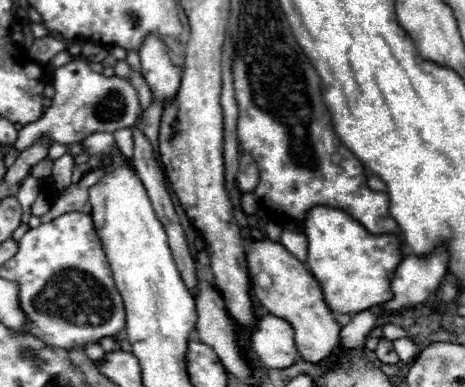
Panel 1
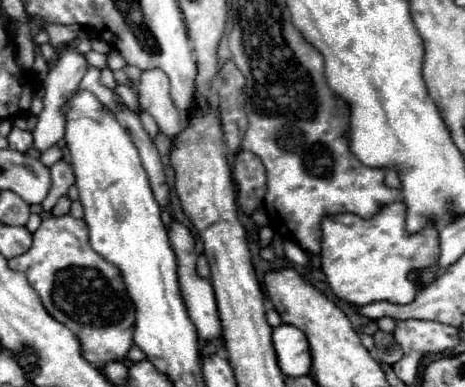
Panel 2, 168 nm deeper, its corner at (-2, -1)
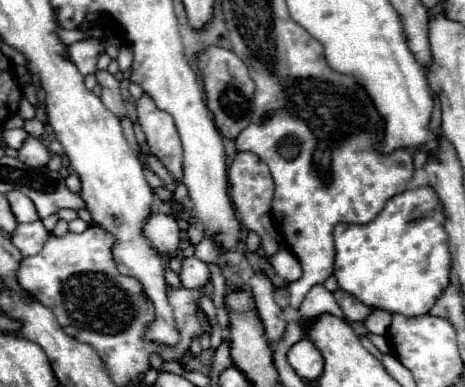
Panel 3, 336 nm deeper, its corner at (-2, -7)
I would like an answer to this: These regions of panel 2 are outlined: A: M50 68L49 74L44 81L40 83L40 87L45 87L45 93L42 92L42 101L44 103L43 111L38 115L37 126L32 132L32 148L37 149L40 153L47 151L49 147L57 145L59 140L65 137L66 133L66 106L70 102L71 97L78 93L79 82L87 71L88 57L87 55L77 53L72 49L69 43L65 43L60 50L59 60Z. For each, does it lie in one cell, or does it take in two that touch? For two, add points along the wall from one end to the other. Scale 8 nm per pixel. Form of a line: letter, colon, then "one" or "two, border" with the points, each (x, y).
A: one

